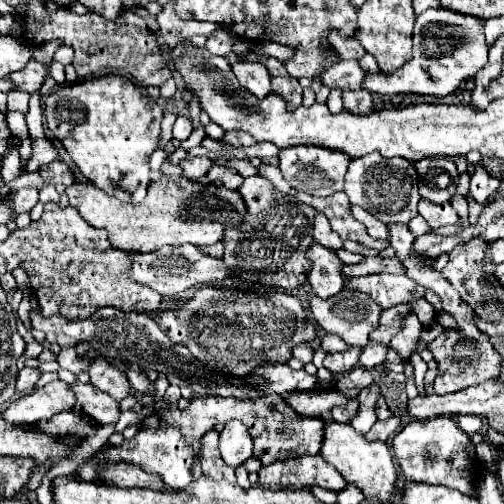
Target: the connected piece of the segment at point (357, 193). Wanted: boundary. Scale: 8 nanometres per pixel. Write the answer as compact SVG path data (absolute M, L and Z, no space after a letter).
M378 152L350 160L344 192L350 198L350 204L368 210L382 224L408 224L418 212L416 206L420 202L418 194L418 172L412 162L404 158L384 158Z

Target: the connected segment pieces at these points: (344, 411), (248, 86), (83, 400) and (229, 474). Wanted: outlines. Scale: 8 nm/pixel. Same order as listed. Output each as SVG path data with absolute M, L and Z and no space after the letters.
M348 400L346 406L342 406L342 408L332 408L332 412L330 412L330 414L332 414L332 420L336 420L336 422L348 422L348 420L354 416L356 406L358 406L356 400Z
M236 64L232 70L240 80L240 86L254 98L262 100L270 94L270 74L262 64Z
M74 382L70 386L70 390L74 392L76 402L82 406L82 412L88 414L90 418L94 418L100 426L118 422L118 418L120 418L118 402L112 396L108 396L106 392L94 388L92 384L82 384L82 382Z
M210 430L206 436L202 436L198 464L200 464L200 472L204 476L210 476L214 480L228 480L232 484L236 482L234 468L224 464L224 460L220 458L220 452L218 452L218 432L216 430Z

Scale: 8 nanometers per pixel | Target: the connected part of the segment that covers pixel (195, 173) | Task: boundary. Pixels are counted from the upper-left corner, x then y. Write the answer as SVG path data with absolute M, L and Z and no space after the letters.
M192 158L192 160L182 160L180 166L182 166L186 178L198 182L212 168L212 160L210 158Z

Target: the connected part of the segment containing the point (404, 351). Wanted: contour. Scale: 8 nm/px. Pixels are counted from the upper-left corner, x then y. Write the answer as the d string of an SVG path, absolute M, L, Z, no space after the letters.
M406 314L404 316L404 328L398 332L396 338L390 340L390 348L396 350L404 362L408 362L410 360L410 354L418 346L420 332L422 332L422 324L418 322L416 314Z

